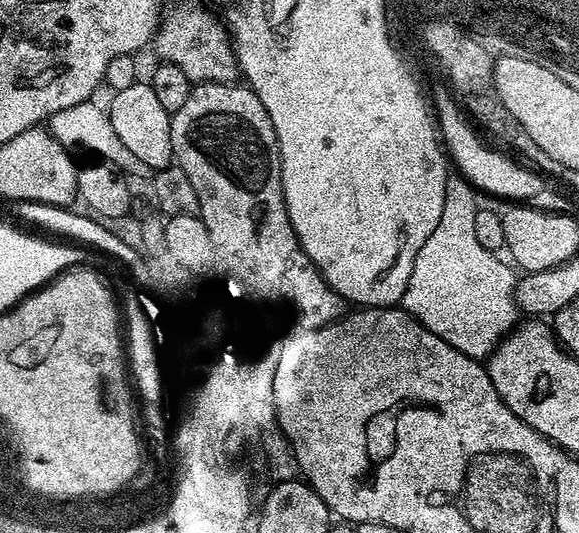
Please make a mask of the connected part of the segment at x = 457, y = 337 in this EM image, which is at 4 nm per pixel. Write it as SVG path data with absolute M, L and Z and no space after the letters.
M451 175L447 179L447 191L443 195L443 215L439 215L439 224L435 226L435 231L431 231L431 239L427 239L427 243L419 247L419 255L415 255L415 267L411 267L411 279L407 279L407 291L400 304L419 324L427 327L427 331L451 343L455 351L463 351L463 355L468 357L485 359L518 324L519 277L508 260L500 261L497 258L500 256L494 250L483 247L483 243L475 239L475 215L479 208L476 195L478 196L474 186L464 176Z

